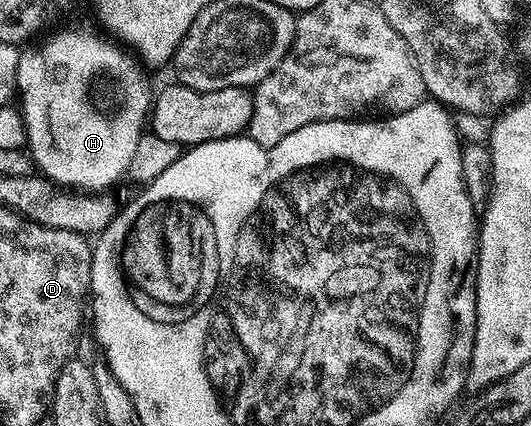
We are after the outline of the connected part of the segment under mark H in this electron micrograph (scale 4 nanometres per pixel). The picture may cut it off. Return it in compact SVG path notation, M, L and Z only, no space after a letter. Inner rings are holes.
M60 31L57 35L49 37L45 43L40 43L37 47L29 46L20 51L20 60L16 66L16 91L18 92L18 103L24 106L24 119L22 115L22 131L28 134L27 150L32 156L35 170L39 172L45 180L53 184L61 183L61 188L77 187L80 193L104 193L107 187L112 187L121 178L128 174L128 166L134 157L134 149L138 146L138 141L146 133L146 124L150 119L150 112L154 102L154 87L148 84L148 75L143 71L141 60L137 58L131 50L123 51L116 43L111 43L108 39L103 39L100 35L95 35L92 31Z

